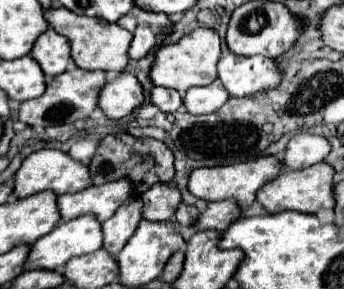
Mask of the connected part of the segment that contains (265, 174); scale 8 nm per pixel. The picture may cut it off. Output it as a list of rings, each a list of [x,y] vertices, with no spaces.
[[[263,155],[251,161],[237,161],[221,167],[201,167],[189,175],[189,191],[205,201],[235,199],[243,209],[247,209],[255,201],[259,187],[273,181],[281,171],[283,171],[281,159],[275,155]]]

